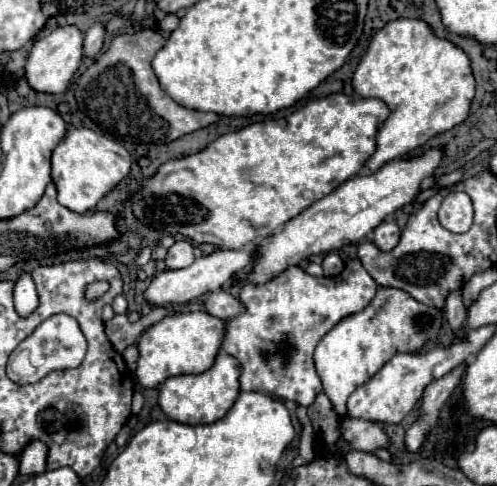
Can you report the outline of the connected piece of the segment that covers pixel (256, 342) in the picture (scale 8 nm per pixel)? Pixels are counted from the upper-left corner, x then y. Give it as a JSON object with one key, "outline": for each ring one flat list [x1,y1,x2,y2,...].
{"outline":[[358,258,348,262,344,272,336,278,328,278,328,276,316,278,316,276,306,274,298,266,290,266,278,278,274,278,262,286,252,286,246,282,240,288,240,300,246,306,246,312,228,322,224,342,222,342,222,350,226,354,234,356,242,366,240,390,244,390,244,392,266,392,266,394,280,398,280,400,294,400,300,406,310,406,316,400,316,396,322,392,322,382,316,374,314,360,312,360,316,344,342,318,356,314,356,312,362,312,372,302,372,298,376,296,376,290,378,290,378,284,366,272,366,268,362,266,362,262]]}

